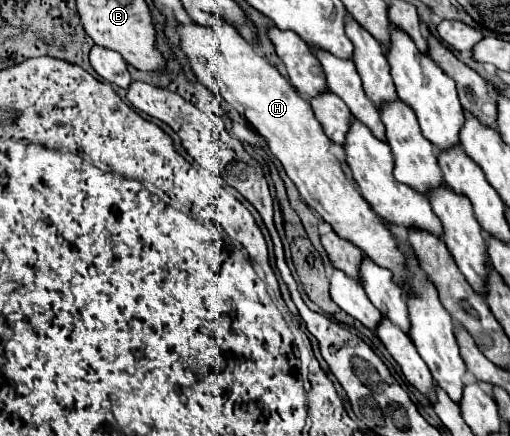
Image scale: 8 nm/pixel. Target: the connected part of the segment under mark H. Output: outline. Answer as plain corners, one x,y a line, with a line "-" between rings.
224,19
210,27
198,23
178,23
176,33
180,49
186,55
196,79
216,97
222,97
230,107
234,107
250,123
250,127
266,139
272,155
284,165
286,175
294,181
302,199
314,207
316,213
328,221
334,231
338,231
338,235
360,247
362,253
366,253
374,263
392,269
396,283
406,287
402,273
404,257
398,251
396,241
384,221
346,179
340,161
328,151
330,139
316,121
310,103
304,101
278,73
278,69
258,55
254,47

